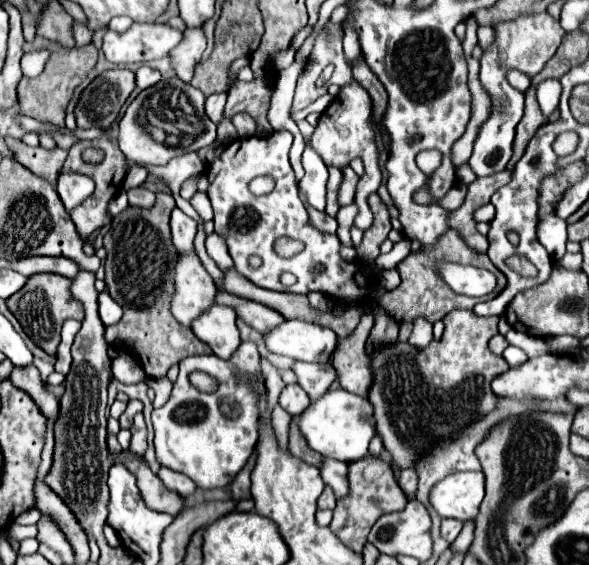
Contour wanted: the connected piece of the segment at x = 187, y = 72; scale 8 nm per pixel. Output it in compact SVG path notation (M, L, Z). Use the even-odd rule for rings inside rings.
M188 28L184 32L184 40L170 52L170 64L180 80L184 82L192 80L194 68L200 62L204 48L206 48L206 36L202 28Z

